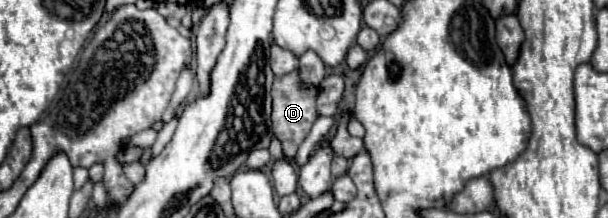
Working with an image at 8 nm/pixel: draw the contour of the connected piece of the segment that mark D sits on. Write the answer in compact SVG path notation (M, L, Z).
M298 71L286 73L282 77L274 77L274 83L272 83L272 133L282 143L282 151L288 161L294 161L300 143L306 139L314 121L318 119L316 97L318 97L318 89L304 87L304 81L300 79Z

